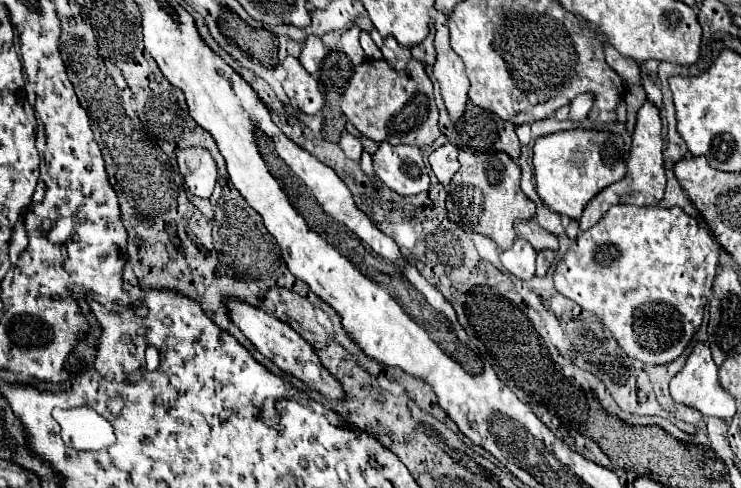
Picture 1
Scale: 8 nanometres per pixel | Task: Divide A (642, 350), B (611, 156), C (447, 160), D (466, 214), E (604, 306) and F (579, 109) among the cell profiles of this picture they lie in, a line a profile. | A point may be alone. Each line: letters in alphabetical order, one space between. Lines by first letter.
A E
B
C
D
F

